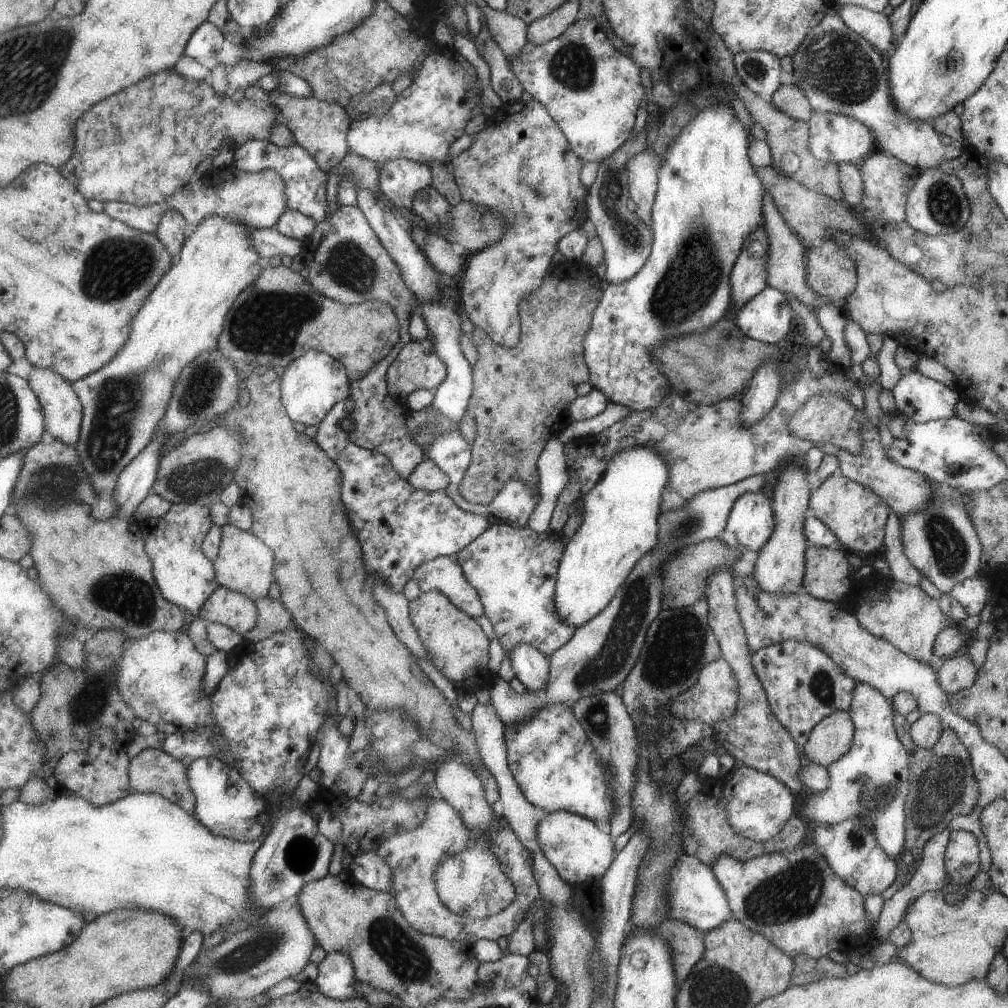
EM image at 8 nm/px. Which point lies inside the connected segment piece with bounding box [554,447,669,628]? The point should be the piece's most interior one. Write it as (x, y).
(619, 524)

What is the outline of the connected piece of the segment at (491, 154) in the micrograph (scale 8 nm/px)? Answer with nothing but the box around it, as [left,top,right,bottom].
[449,98,589,349]

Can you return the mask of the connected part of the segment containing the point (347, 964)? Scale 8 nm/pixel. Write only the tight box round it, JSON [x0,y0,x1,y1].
[314,951,355,999]

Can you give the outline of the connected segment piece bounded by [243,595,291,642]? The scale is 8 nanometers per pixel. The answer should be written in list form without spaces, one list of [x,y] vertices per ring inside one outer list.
[[[265,595],[263,598],[258,598],[254,603],[258,609],[258,620],[243,638],[257,642],[290,627],[290,612],[280,602],[276,602]]]

